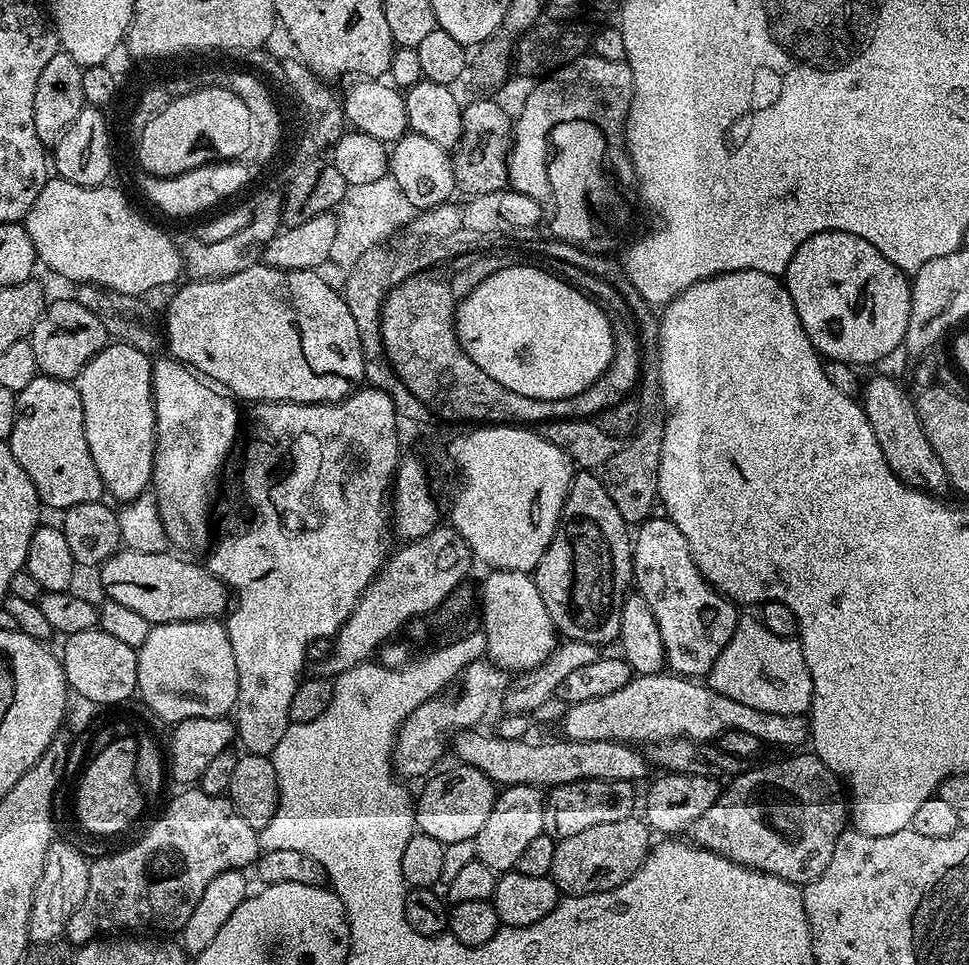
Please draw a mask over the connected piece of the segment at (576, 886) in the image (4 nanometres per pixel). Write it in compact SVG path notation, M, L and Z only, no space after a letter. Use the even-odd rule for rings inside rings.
M636 814L622 818L622 822L602 822L602 826L590 826L582 834L570 834L570 838L556 842L552 881L564 896L593 896L614 890L640 869L652 839L647 823Z

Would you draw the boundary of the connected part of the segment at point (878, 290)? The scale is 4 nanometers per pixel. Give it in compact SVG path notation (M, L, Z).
M816 232L806 238L788 263L786 287L810 342L824 360L837 360L853 366L876 364L903 345L912 301L909 277L882 258L870 242L854 234Z

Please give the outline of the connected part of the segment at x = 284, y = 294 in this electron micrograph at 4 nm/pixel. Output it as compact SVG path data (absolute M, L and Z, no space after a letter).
M261 262L250 266L246 270L238 270L238 274L222 276L218 280L193 279L188 283L192 284L181 283L175 289L177 292L173 294L172 301L168 304L168 313L164 316L162 332L164 336L165 334L168 335L167 355L171 359L179 360L181 364L187 364L201 377L215 382L221 389L231 393L233 397L239 398L241 401L252 400L251 402L337 404L340 400L351 396L357 388L364 384L362 342L358 342L358 329L354 327L354 318L350 314L350 306L346 306L344 297L339 291L332 289L325 282L322 282L322 279L318 278L315 270L282 270L281 268L271 268L269 264Z

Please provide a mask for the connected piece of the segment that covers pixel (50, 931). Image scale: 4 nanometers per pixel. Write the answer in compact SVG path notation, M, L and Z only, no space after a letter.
M60 838L53 839L46 854L46 866L42 866L42 878L36 887L34 902L30 906L28 938L31 943L54 942L64 936L70 922L70 914L86 898L89 857L84 857L72 844Z

